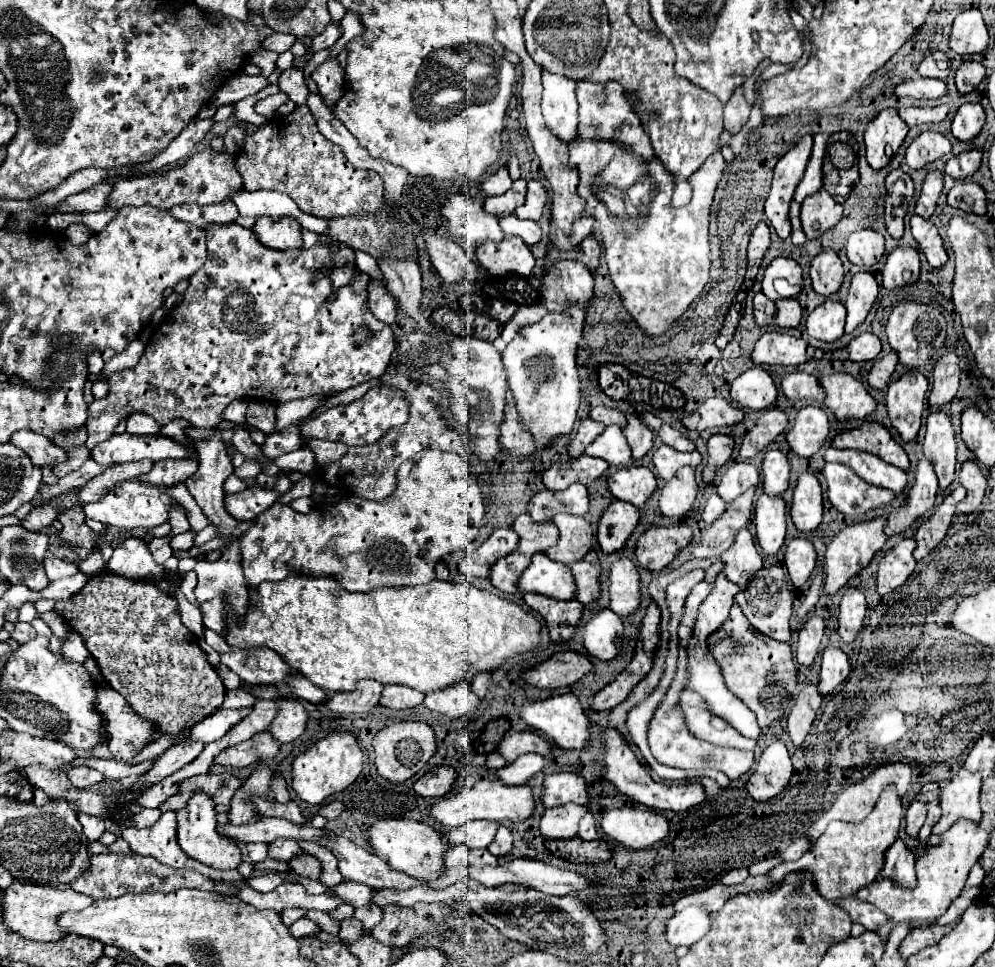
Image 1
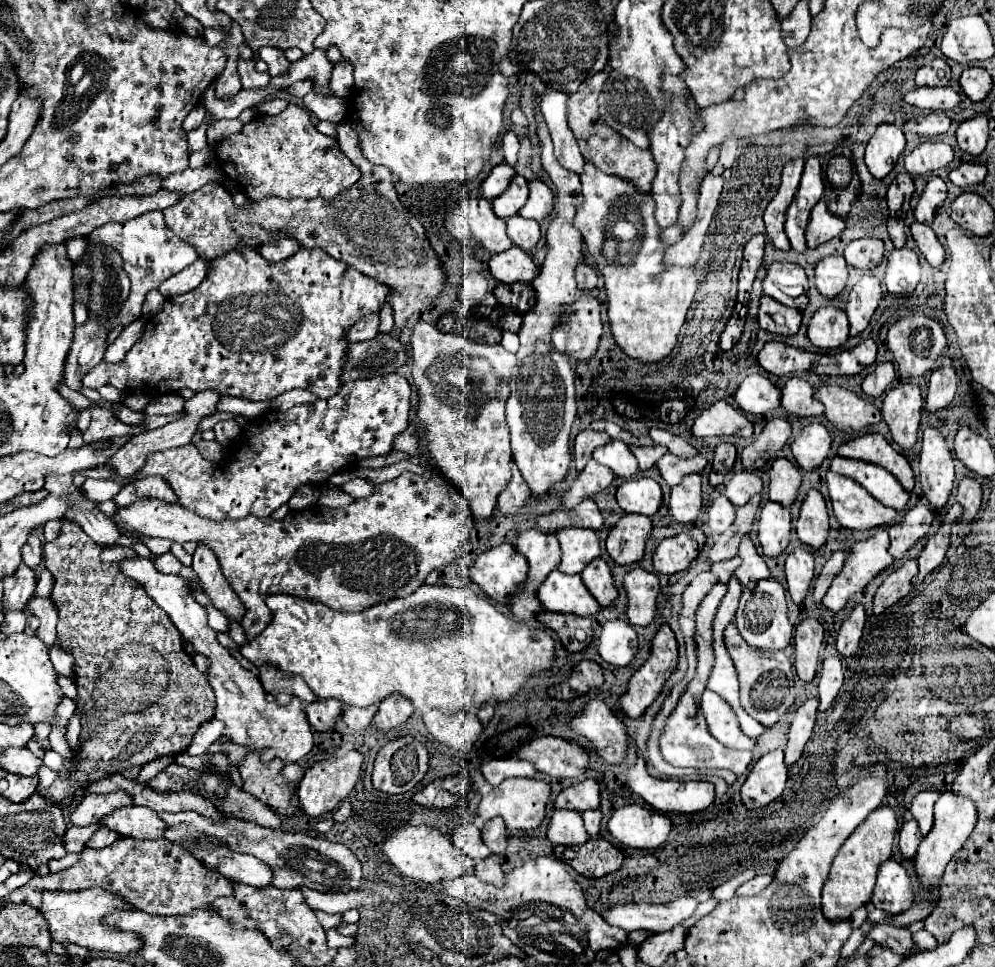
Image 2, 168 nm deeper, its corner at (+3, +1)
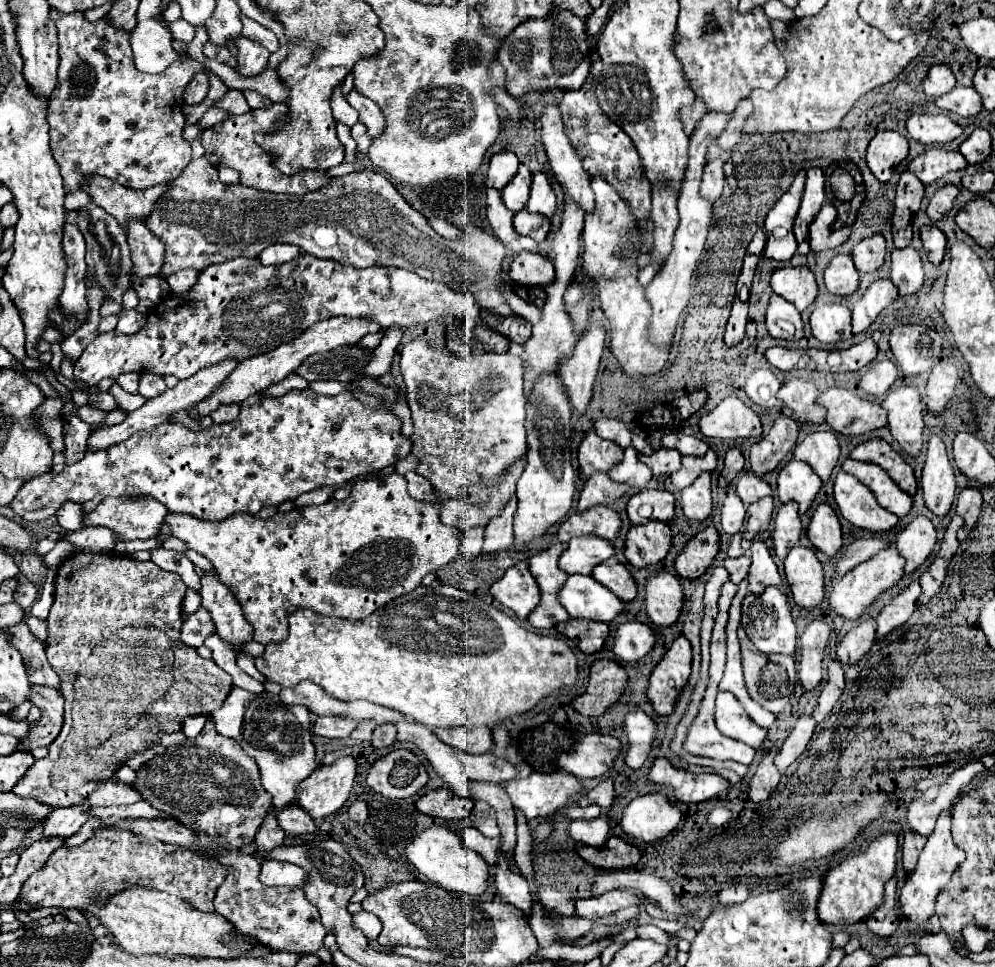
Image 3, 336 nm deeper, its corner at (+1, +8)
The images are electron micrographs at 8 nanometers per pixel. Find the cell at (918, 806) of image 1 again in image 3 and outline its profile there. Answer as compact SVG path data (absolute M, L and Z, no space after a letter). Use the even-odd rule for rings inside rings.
M906 830L904 840L902 840L902 864L908 872L912 872L916 868L918 862L918 854L924 848L926 838L920 834L912 834L912 830Z

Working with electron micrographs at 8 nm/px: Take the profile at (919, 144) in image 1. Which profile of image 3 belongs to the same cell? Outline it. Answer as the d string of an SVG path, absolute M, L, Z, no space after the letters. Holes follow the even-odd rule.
M930 148L924 150L922 154L918 154L914 160L910 160L908 168L924 182L924 184L932 184L936 180L940 180L946 172L952 170L960 170L964 168L968 162L964 160L964 156L958 150L944 150L944 148Z

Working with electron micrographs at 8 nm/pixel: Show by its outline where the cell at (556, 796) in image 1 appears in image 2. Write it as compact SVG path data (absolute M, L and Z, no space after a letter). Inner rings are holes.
M586 779L584 783L572 785L556 797L556 809L588 811L598 807L600 807L600 787L594 779Z

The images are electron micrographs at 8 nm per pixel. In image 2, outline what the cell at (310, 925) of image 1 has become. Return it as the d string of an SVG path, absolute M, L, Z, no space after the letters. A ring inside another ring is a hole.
M335 929L326 931L327 945L330 948L340 949L350 947L355 943L355 939L340 935Z

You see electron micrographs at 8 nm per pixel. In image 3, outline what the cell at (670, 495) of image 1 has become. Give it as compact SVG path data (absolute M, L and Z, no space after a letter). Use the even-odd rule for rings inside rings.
M710 472L700 474L696 482L680 492L680 504L684 510L684 516L690 520L704 520L708 518L712 510L712 498L710 498Z

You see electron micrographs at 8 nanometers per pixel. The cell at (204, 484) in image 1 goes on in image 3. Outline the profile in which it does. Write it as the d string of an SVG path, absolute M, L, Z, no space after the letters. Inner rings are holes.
M204 572L200 576L200 596L202 606L212 614L216 632L234 644L236 652L240 650L242 642L252 640L252 626L244 618L244 610L240 610L240 602L236 602L236 596L220 582L218 574Z

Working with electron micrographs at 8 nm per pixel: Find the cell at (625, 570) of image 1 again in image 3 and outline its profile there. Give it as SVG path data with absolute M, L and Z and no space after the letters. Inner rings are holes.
M658 570L646 578L644 608L652 624L670 626L676 622L682 608L682 586L674 574Z

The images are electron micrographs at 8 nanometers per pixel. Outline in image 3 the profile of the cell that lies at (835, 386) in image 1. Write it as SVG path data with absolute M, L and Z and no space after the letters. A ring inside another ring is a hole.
M828 388L816 402L826 408L826 422L840 434L860 436L886 426L886 412L880 404L860 398L846 388Z

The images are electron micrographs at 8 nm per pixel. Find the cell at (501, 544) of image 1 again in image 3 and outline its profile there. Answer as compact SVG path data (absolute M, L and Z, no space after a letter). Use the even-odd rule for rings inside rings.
M524 560L510 566L504 576L490 586L490 594L522 620L540 602L538 584L528 572L528 564Z

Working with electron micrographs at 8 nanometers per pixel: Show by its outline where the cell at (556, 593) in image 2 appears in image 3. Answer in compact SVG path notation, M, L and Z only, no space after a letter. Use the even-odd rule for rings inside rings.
M582 574L568 576L564 586L558 590L558 600L572 618L598 622L610 622L624 610L624 602L618 596L592 576Z

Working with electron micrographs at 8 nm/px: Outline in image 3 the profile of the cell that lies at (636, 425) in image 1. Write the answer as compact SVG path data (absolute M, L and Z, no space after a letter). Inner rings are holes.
M658 448L654 450L652 454L644 456L640 454L640 460L650 466L650 470L654 472L654 476L660 476L660 474L672 474L674 470L680 468L680 454L674 450L674 448Z

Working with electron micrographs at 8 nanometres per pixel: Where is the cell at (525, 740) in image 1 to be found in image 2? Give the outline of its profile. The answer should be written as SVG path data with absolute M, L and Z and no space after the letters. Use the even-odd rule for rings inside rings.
M538 737L520 747L518 757L530 761L536 771L556 779L578 777L590 765L588 753L578 743L560 737Z

